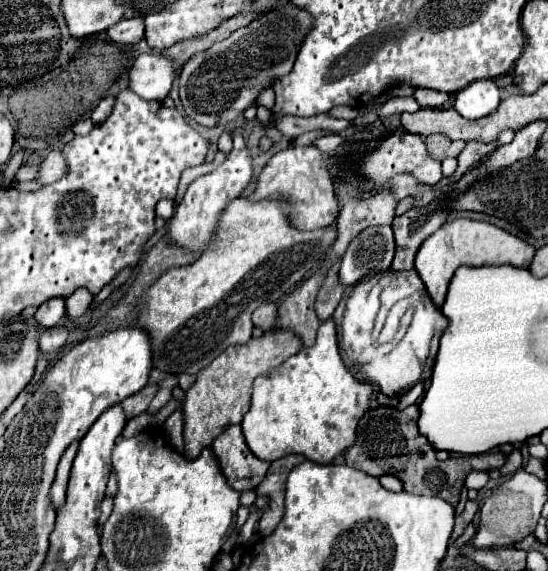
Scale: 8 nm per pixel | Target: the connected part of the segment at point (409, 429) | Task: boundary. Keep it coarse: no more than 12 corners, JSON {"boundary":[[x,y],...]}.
{"boundary":[[419,405],[369,409],[345,463],[395,475],[405,491],[455,507],[471,471],[501,451],[439,461],[419,433]]}

